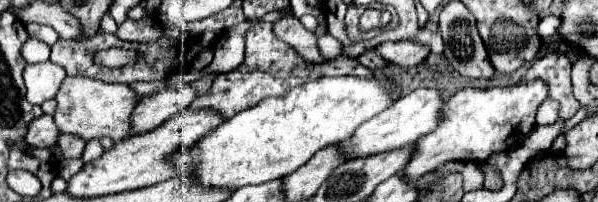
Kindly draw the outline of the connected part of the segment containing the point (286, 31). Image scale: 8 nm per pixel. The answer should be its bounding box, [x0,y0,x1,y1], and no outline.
[274,16,326,64]

